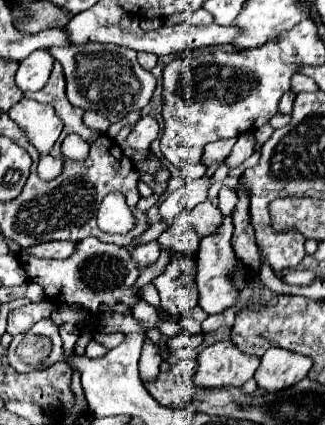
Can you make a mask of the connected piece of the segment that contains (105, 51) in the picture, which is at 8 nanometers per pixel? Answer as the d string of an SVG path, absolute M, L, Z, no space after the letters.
M66 45L50 47L50 55L62 63L66 75L66 95L74 107L92 109L108 121L116 123L132 111L144 109L154 93L156 79L136 61L136 51L118 45Z

